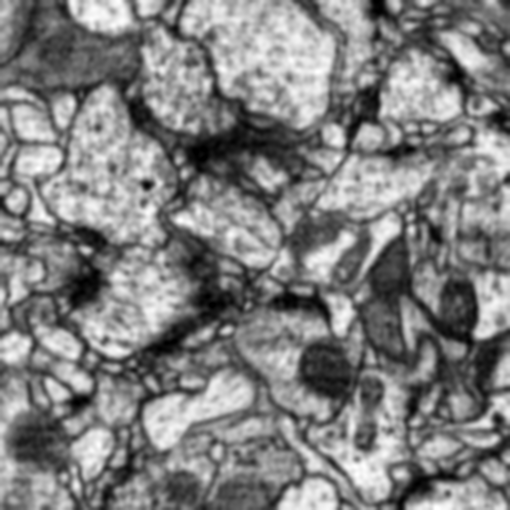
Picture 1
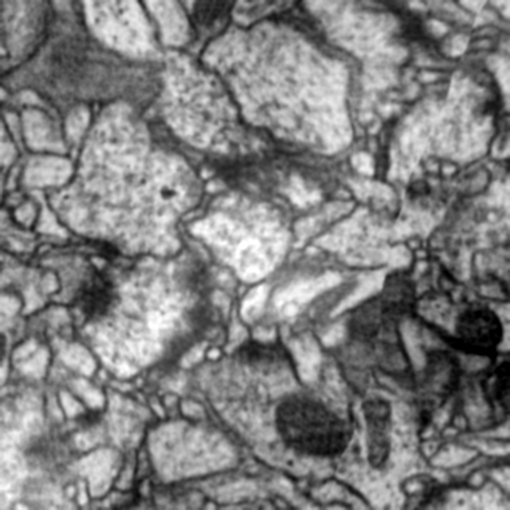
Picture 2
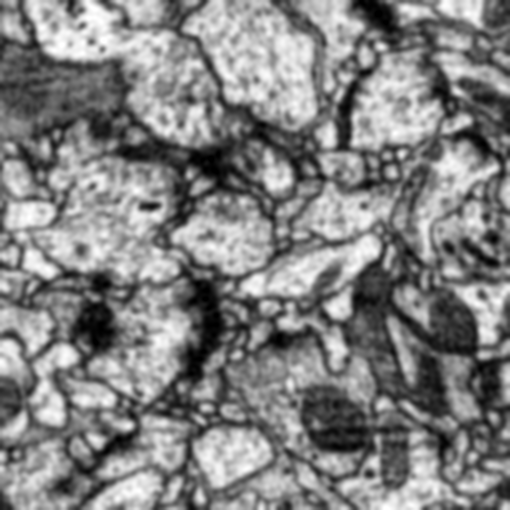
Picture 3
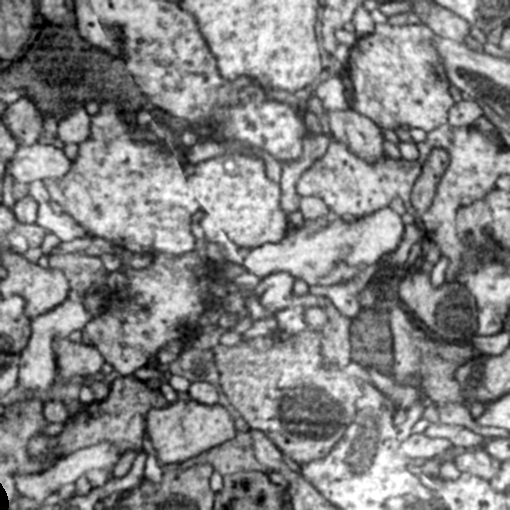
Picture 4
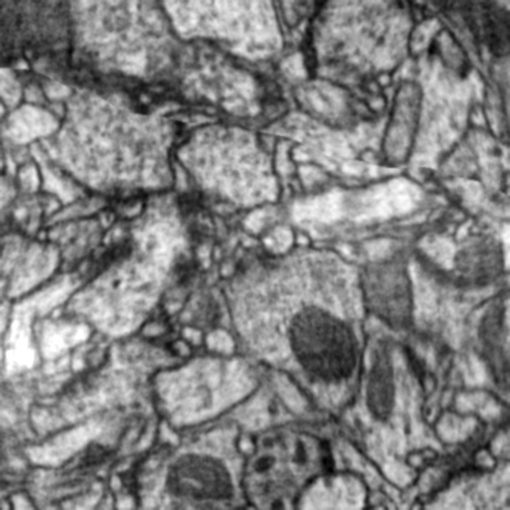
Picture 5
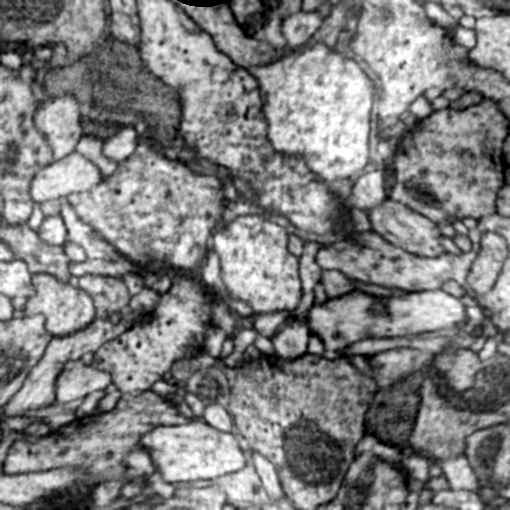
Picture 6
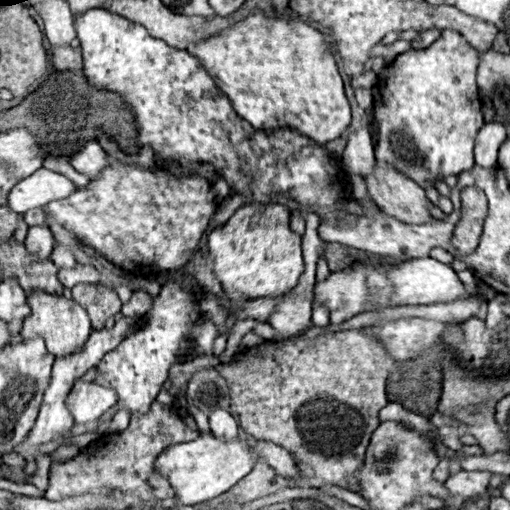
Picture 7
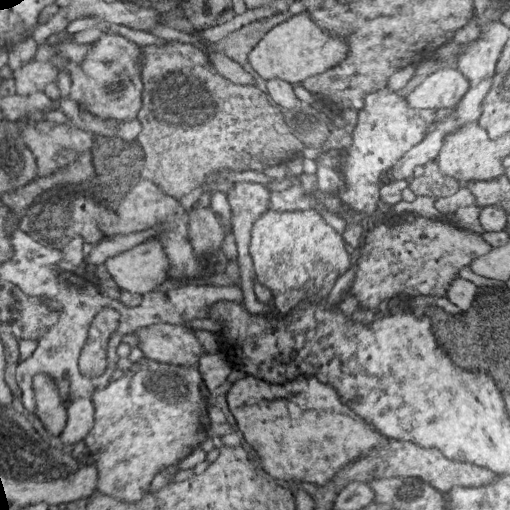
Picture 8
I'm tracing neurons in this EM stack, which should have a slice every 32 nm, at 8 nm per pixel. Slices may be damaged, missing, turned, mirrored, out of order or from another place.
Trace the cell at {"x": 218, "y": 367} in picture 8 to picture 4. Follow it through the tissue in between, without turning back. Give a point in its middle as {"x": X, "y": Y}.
{"x": 332, "y": 95}

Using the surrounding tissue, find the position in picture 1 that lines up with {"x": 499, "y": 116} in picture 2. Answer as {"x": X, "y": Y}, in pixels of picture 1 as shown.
{"x": 465, "y": 84}

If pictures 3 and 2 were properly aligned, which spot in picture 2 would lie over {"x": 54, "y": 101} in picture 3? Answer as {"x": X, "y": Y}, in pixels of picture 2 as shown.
{"x": 96, "y": 82}

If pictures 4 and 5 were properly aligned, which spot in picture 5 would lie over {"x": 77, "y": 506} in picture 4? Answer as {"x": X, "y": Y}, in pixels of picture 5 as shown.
{"x": 93, "y": 472}

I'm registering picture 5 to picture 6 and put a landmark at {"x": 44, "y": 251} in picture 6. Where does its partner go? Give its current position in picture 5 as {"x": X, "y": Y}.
{"x": 19, "y": 207}

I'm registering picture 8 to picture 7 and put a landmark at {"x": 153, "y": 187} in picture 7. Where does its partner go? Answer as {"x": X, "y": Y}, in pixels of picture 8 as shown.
{"x": 409, "y": 285}

